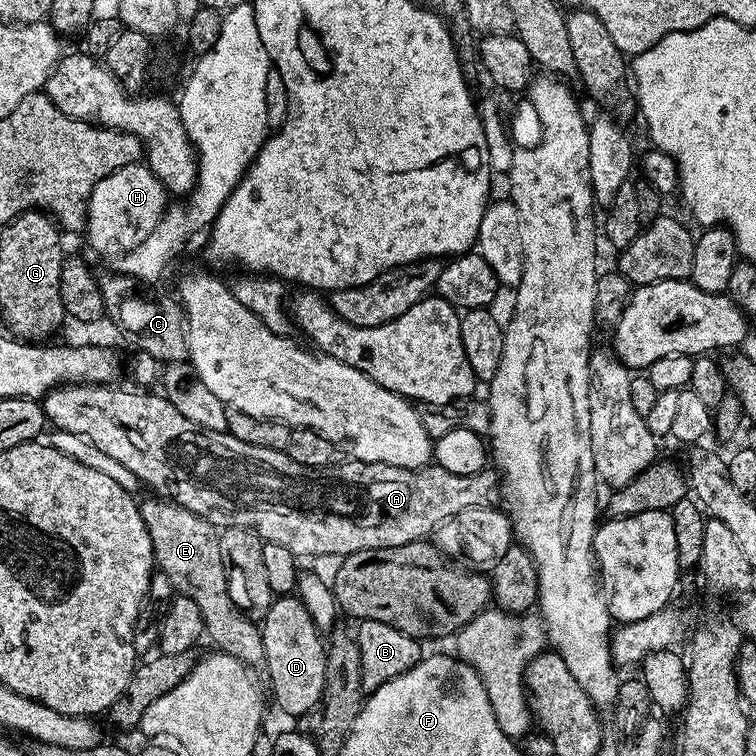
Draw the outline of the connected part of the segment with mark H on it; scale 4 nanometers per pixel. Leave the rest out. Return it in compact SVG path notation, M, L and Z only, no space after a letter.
M147 163L127 164L94 186L88 199L88 219L86 233L92 248L104 252L111 244L117 244L120 250L138 246L158 226L170 204L170 193L163 182L154 175Z

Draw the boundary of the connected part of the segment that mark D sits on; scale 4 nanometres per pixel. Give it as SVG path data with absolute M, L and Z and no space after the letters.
M289 594L273 599L262 621L262 639L270 674L270 691L288 716L304 716L324 696L326 644L300 597Z

